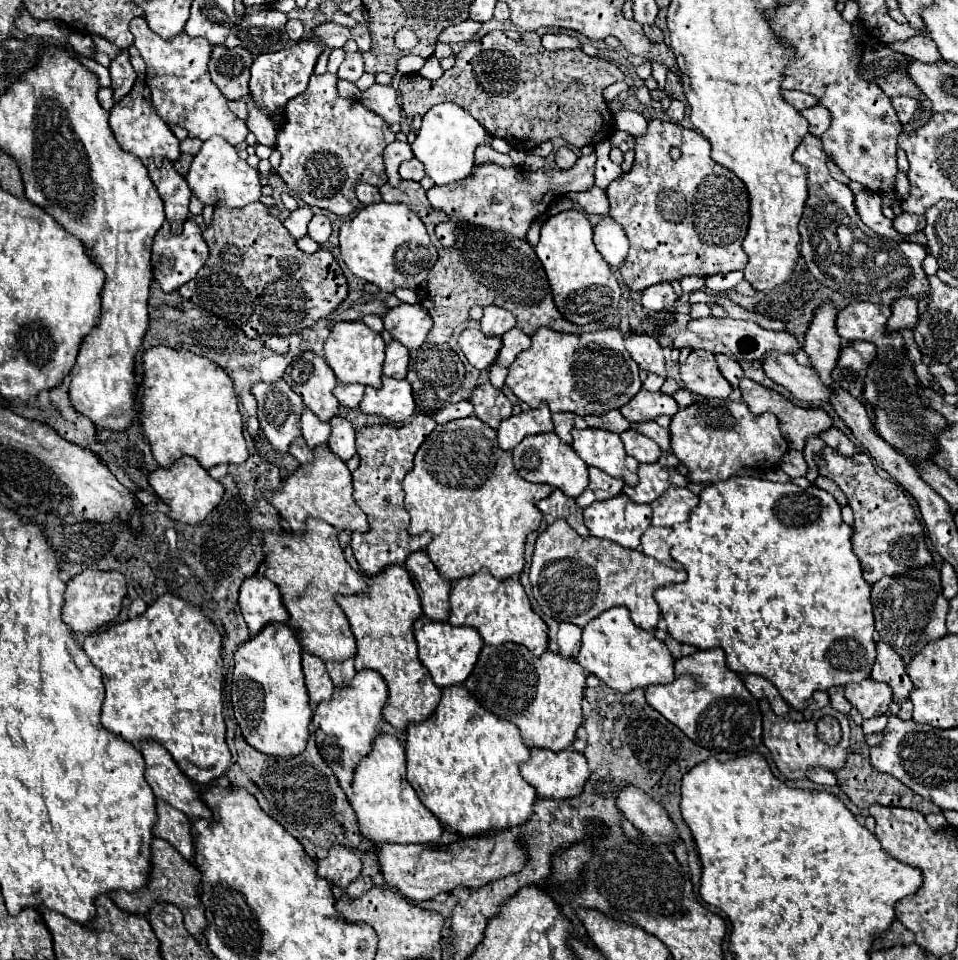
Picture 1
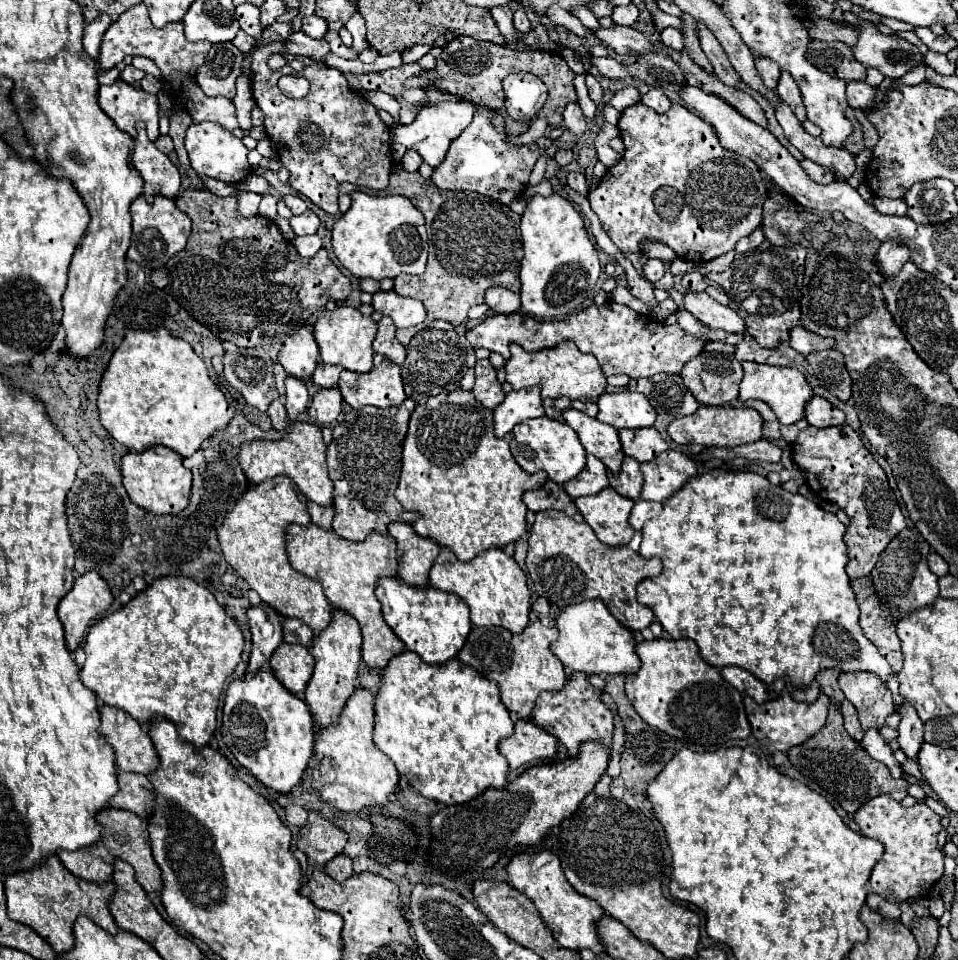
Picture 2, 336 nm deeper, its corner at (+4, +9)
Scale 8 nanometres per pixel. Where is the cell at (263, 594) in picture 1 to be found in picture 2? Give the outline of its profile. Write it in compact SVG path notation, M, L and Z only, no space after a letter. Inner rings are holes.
M264 604L250 606L246 610L248 626L252 632L252 652L248 672L256 672L270 660L272 652L282 642L282 618L274 610L266 610Z

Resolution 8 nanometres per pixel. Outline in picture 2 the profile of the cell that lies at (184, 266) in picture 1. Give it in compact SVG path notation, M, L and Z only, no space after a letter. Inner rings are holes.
M138 196L130 206L130 214L132 214L132 232L134 232L130 250L128 250L130 260L150 270L156 270L156 268L162 268L170 260L170 256L184 250L188 236L192 232L192 222L182 210L176 208L174 200L158 196L152 204L148 204L144 196Z

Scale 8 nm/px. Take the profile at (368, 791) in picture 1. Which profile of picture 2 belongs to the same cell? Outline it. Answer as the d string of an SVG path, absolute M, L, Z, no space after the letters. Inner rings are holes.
M356 688L354 696L342 710L340 724L316 734L314 758L318 766L314 766L312 772L312 788L322 802L328 802L342 812L362 812L372 806L386 806L394 800L400 774L372 740L374 716L374 694L364 688Z

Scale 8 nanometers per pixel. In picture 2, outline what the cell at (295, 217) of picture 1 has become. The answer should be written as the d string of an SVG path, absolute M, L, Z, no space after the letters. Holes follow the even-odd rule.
M284 196L284 202L292 210L292 214L304 214L308 208L300 196Z

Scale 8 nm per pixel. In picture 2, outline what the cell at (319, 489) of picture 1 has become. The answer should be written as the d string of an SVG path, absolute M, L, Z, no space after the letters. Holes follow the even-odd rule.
M294 422L290 432L276 442L266 440L254 440L250 444L240 446L240 466L250 482L260 484L266 478L274 476L288 476L296 482L298 490L312 502L330 508L334 502L334 486L328 478L326 470L326 444L322 438L322 430L316 424L310 422Z

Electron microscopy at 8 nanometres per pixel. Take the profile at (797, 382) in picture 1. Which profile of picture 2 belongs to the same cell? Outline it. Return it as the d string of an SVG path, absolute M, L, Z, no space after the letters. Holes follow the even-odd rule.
M706 292L686 294L684 304L688 312L692 312L698 320L702 320L710 328L720 328L728 334L744 334L744 336L748 334L744 318L738 316L738 312L734 312L732 308L710 298Z

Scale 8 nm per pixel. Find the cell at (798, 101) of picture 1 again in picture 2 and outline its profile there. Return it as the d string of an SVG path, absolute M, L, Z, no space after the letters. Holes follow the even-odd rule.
M762 58L762 60L756 60L756 70L758 70L762 82L766 84L766 88L776 90L778 80L780 80L780 68L772 60Z

